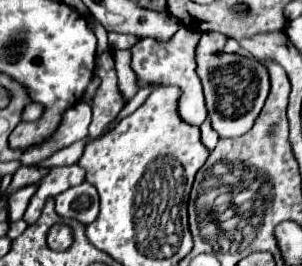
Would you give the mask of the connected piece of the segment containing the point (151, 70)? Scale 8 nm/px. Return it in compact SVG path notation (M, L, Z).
M182 26L166 43L156 39L140 39L132 47L132 69L138 75L140 83L162 83L162 85L178 85L182 89L180 97L180 117L190 125L202 125L206 119L206 105L201 81L196 75L194 55L196 45L202 33L198 30Z

